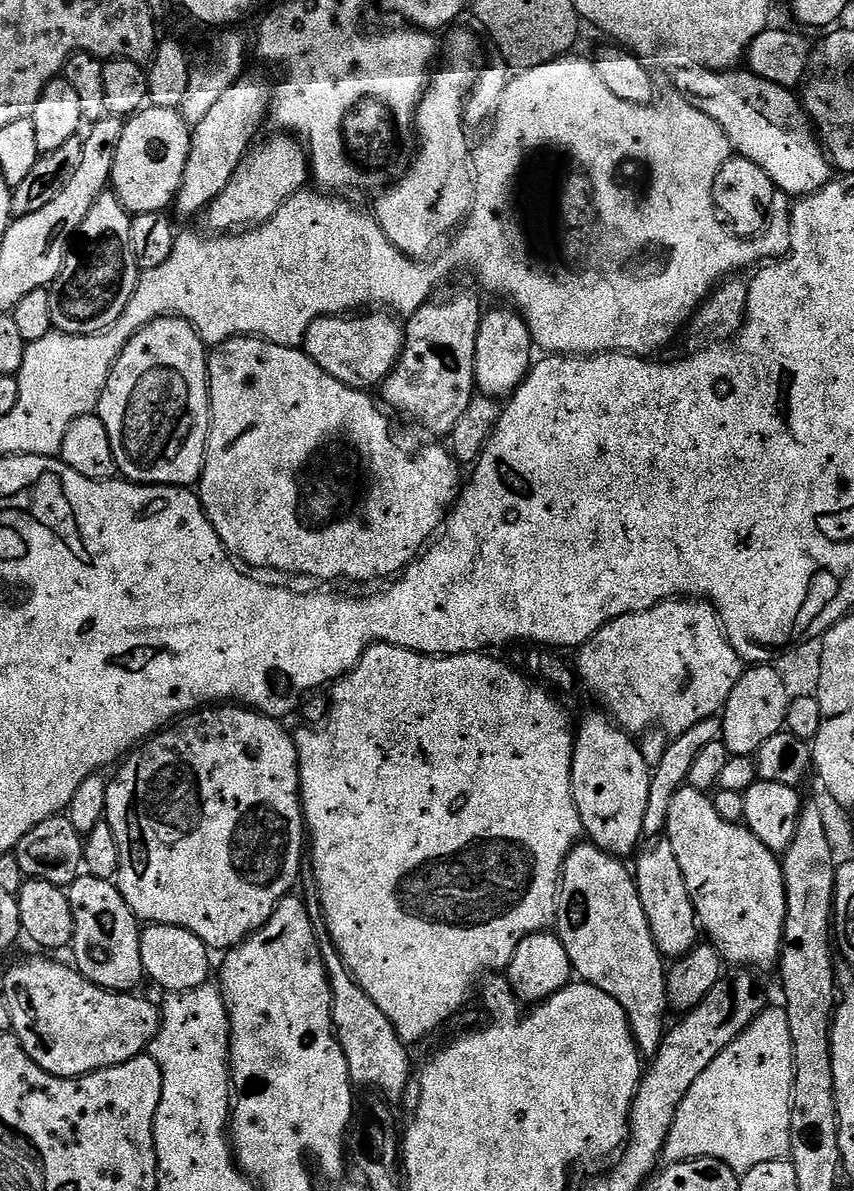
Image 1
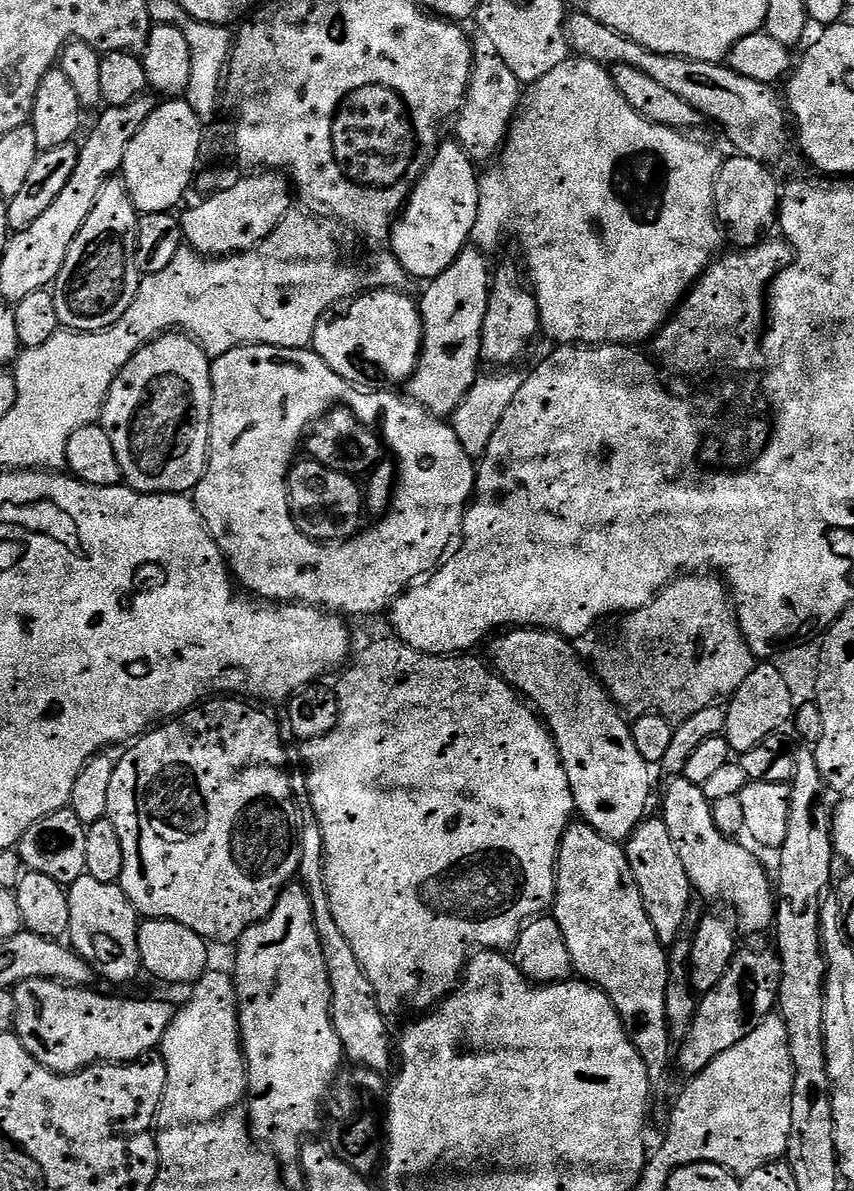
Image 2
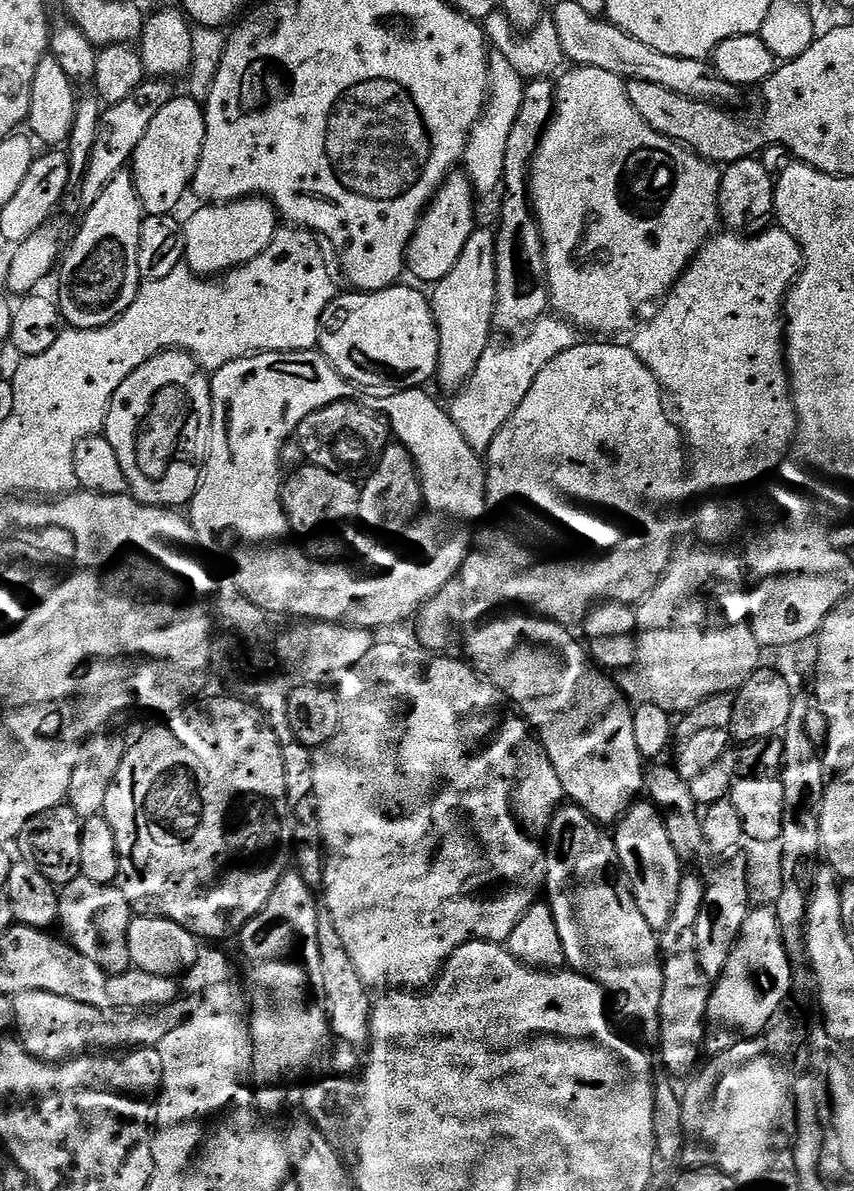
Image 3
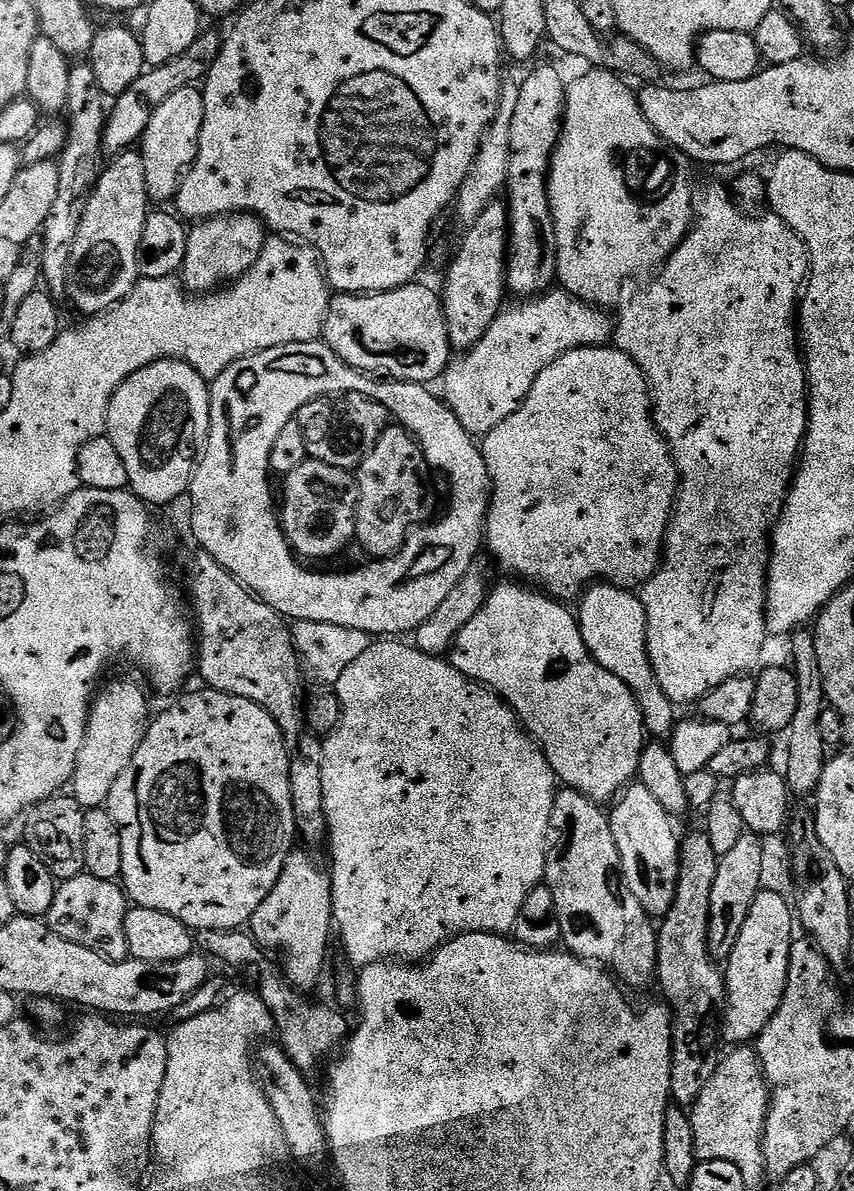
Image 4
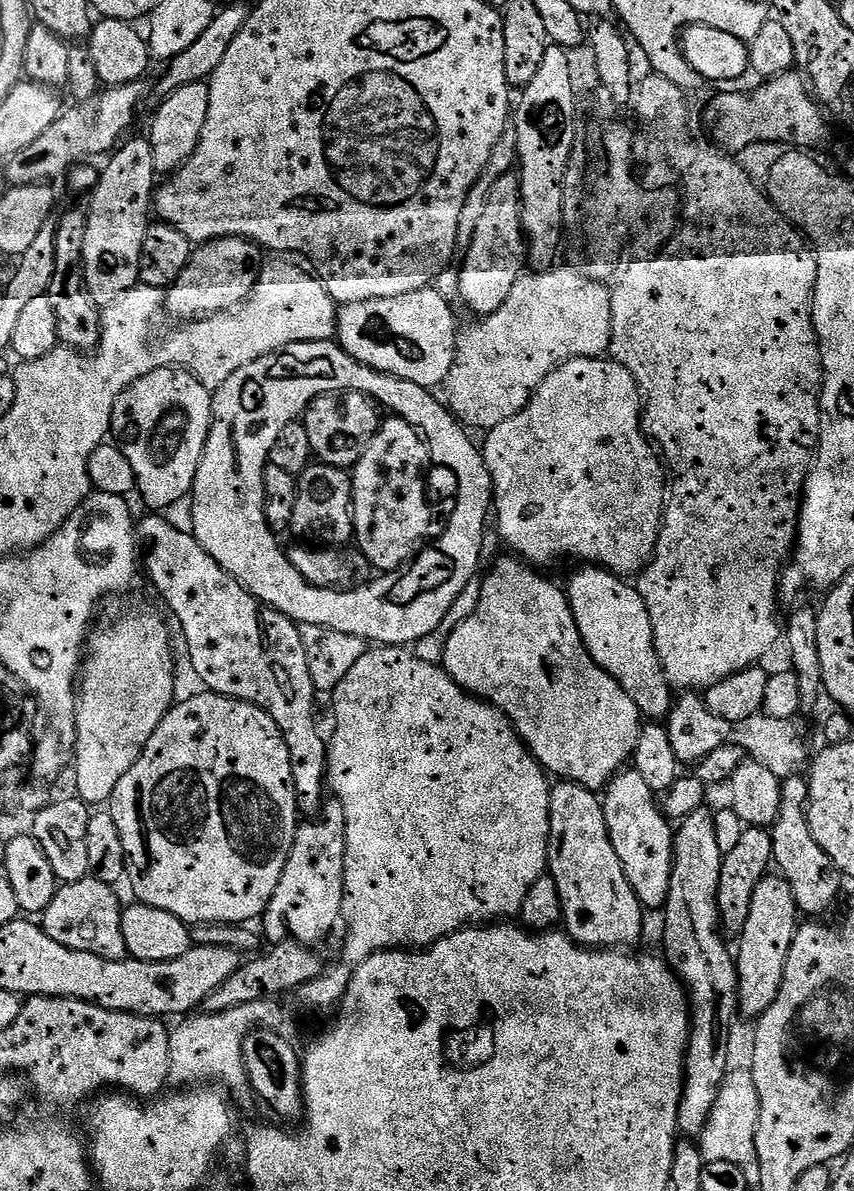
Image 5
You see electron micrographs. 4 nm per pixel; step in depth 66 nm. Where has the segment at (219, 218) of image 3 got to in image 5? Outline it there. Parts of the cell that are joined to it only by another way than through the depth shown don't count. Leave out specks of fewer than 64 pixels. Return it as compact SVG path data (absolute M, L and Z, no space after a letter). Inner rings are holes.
M223 236L220 240L209 240L207 244L199 245L193 251L186 270L172 283L166 292L166 312L172 315L176 322L191 322L205 316L214 316L218 312L231 312L240 307L254 290L256 279L260 277L262 267L262 249L259 244L245 240L242 236Z

